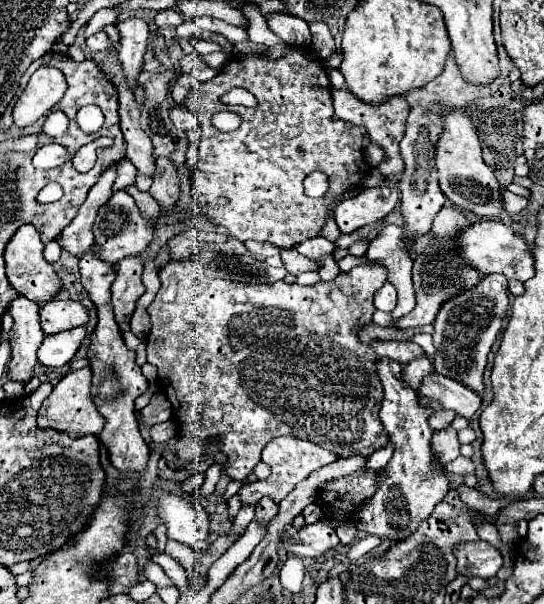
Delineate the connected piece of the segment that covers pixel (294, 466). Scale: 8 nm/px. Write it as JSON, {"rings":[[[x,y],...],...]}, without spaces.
{"rings":[[[281,436],[281,438],[275,438],[271,440],[265,448],[263,448],[263,458],[261,462],[265,462],[269,468],[271,468],[271,476],[261,480],[261,482],[251,482],[247,486],[243,486],[239,490],[239,498],[241,498],[241,504],[243,506],[257,506],[257,502],[261,498],[271,498],[275,504],[279,504],[301,480],[305,480],[313,470],[325,466],[325,464],[331,464],[335,462],[337,456],[313,442],[307,442],[307,440],[297,440],[293,436]]]}

